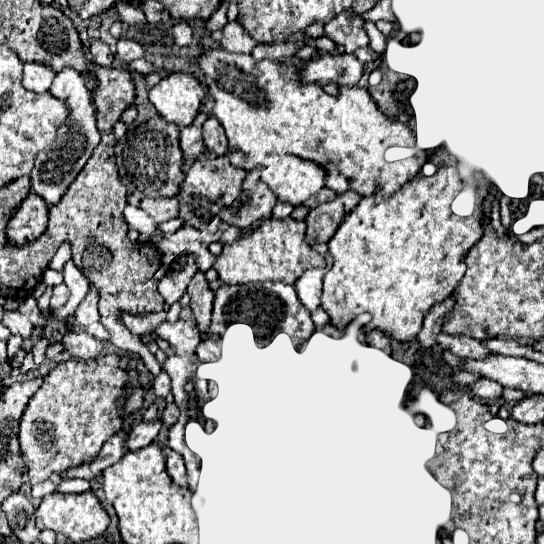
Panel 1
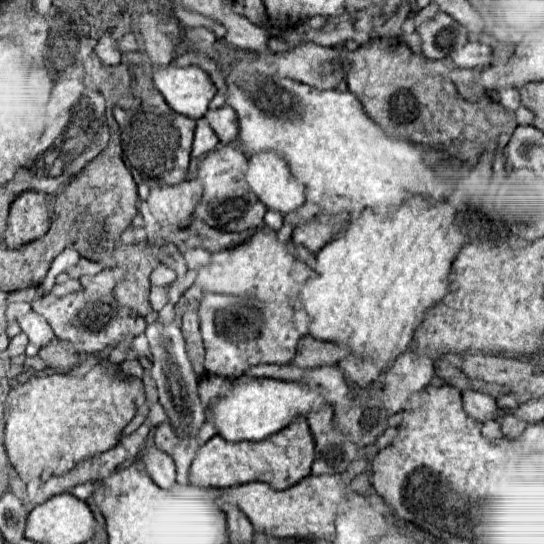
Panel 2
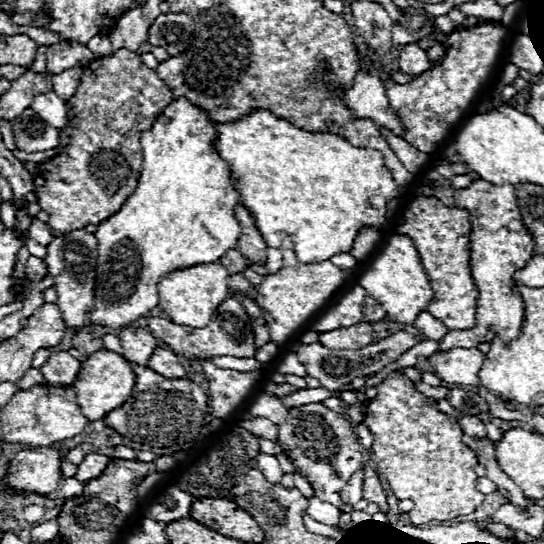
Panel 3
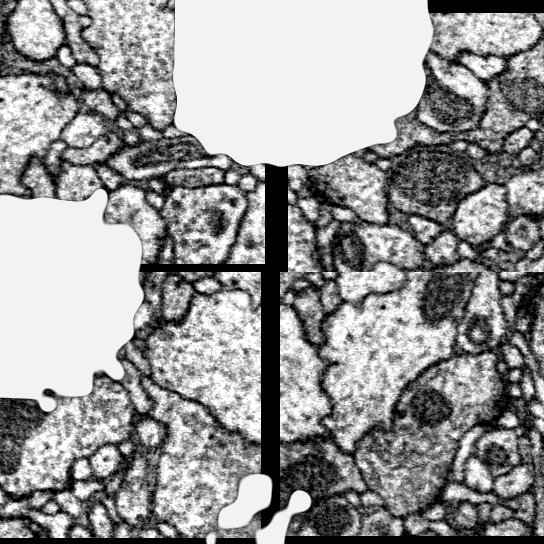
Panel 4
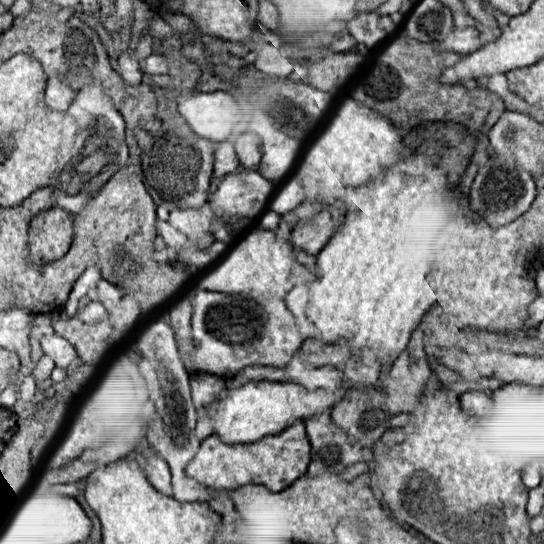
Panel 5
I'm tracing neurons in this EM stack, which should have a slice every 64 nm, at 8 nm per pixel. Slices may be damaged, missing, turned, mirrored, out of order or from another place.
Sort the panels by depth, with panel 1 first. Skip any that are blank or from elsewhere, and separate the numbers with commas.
1, 5, 2, 4, 3

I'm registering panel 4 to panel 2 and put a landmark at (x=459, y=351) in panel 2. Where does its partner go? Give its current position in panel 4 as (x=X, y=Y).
(x=164, y=444)

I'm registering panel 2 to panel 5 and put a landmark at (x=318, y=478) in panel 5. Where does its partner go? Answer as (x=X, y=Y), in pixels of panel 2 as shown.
(x=322, y=476)

